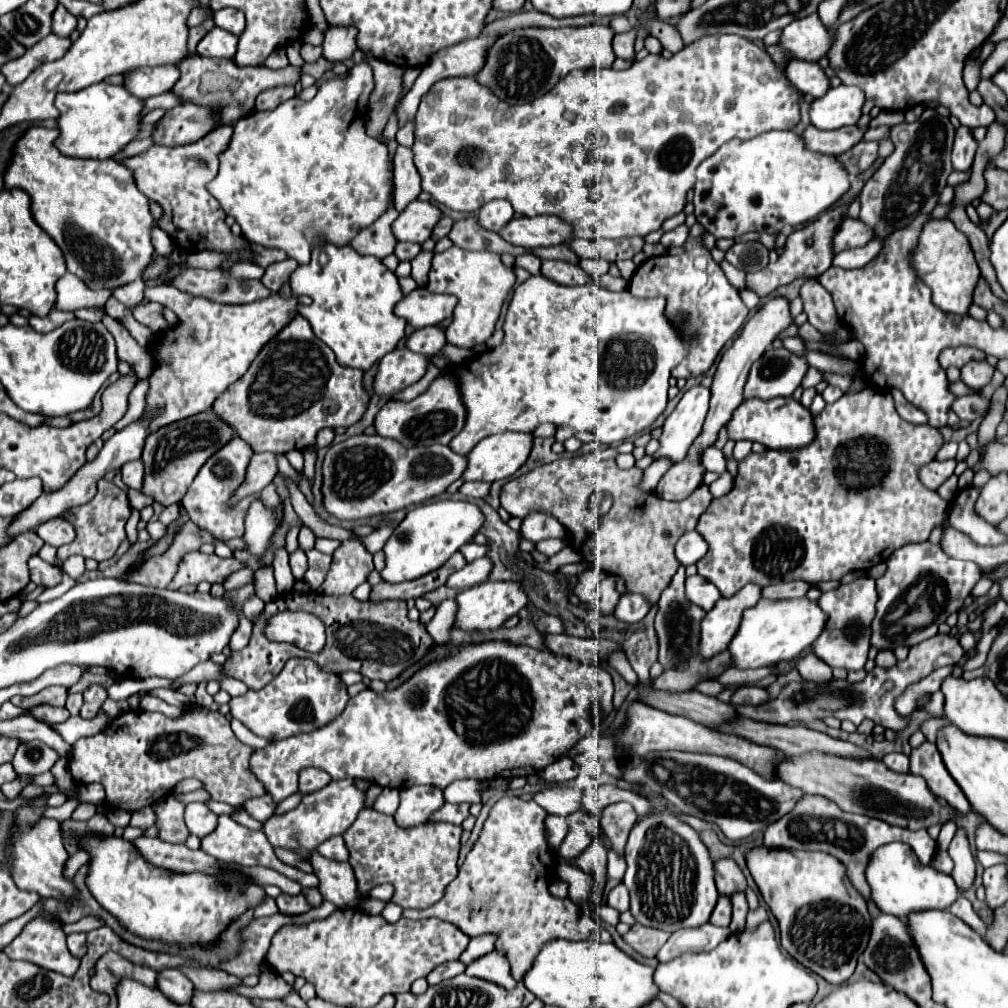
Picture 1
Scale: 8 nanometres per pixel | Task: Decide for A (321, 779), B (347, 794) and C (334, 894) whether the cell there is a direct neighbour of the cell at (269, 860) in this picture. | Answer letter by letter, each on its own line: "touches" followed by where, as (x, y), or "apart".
A: apart
B: touches (267, 839)
C: touches (317, 878)

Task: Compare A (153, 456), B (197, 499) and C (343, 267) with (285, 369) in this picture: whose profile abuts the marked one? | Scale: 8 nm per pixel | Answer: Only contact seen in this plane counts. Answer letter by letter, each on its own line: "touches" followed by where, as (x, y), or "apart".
A: touches (221, 418)
B: touches (247, 443)
C: touches (327, 344)

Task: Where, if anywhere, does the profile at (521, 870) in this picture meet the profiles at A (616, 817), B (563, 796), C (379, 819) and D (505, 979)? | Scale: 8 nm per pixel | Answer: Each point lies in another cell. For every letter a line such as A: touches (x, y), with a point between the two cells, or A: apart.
A: apart
B: touches (541, 806)
C: touches (436, 901)
D: touches (508, 962)

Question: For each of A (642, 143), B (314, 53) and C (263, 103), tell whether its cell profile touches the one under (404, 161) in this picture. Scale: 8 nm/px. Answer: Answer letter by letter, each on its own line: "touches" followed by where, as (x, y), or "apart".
A: touches (416, 168)
B: apart
C: apart

